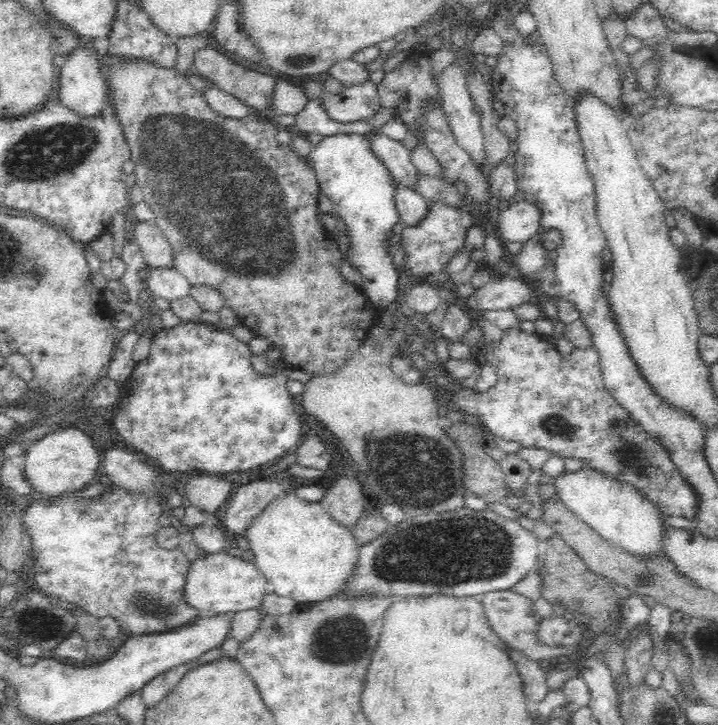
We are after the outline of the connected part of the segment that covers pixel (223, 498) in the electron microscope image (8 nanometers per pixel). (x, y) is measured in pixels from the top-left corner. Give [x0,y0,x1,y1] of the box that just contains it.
[182,475,232,522]

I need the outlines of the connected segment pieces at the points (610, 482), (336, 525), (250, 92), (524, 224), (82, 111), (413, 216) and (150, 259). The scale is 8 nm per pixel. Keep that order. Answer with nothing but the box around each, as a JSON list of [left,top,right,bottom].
[[552,466,671,561],[245,492,361,605],[192,46,279,117],[498,199,542,244],[60,40,107,118],[396,185,430,227],[132,221,174,268]]

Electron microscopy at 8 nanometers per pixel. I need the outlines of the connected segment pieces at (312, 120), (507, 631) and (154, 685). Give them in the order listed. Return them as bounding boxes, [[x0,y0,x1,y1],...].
[[296,93,380,136],[481,590,560,661],[139,647,226,706]]

